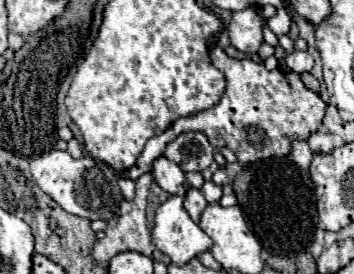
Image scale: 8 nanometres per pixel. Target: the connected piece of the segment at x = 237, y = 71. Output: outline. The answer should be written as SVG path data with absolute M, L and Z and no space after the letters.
M217 45L211 47L209 55L213 66L221 70L227 80L227 88L219 104L215 108L209 108L207 112L179 118L171 128L167 128L167 132L153 136L145 144L135 166L125 172L127 178L137 180L141 174L151 172L153 160L163 154L163 148L179 132L203 132L211 146L227 146L235 152L239 162L249 164L271 156L287 156L291 150L291 140L295 140L295 136L303 136L303 140L307 140L309 134L319 130L325 114L325 102L319 98L319 94L307 90L295 72L283 74L279 72L279 68L269 72L263 64L255 64L253 60L233 60Z

